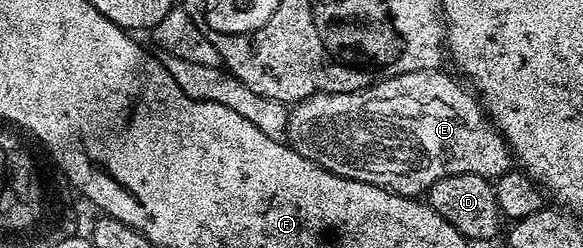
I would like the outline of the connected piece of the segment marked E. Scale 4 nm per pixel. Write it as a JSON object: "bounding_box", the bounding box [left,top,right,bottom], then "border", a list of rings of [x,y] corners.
{"bounding_box":[285,69,512,197],"border":[[[442,69],[436,71],[413,71],[412,73],[397,75],[391,79],[380,79],[374,86],[365,87],[359,91],[332,93],[331,95],[313,95],[307,99],[302,99],[289,108],[290,116],[286,122],[285,133],[288,145],[296,153],[300,153],[300,157],[308,157],[308,161],[312,161],[340,177],[364,181],[368,185],[376,185],[386,191],[395,191],[396,194],[407,197],[418,197],[423,193],[429,192],[431,185],[449,175],[472,173],[493,181],[498,176],[503,175],[505,171],[511,170],[512,152],[510,146],[506,144],[506,138],[502,136],[502,132],[490,122],[477,94],[465,82],[462,82],[463,84],[457,83],[452,76],[445,75],[444,72],[445,70]]]}

